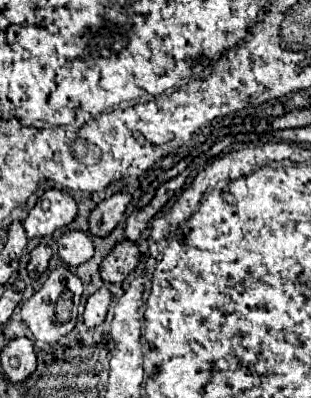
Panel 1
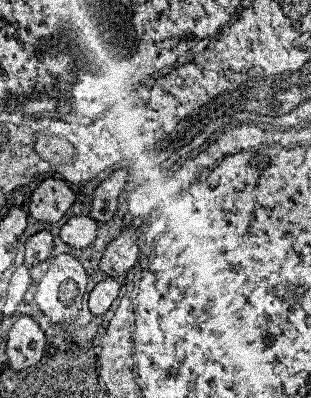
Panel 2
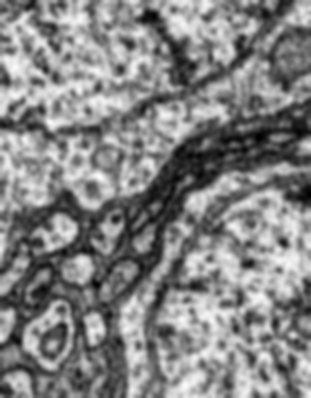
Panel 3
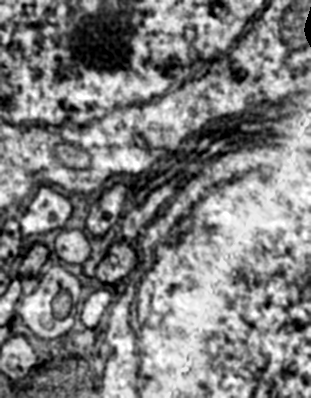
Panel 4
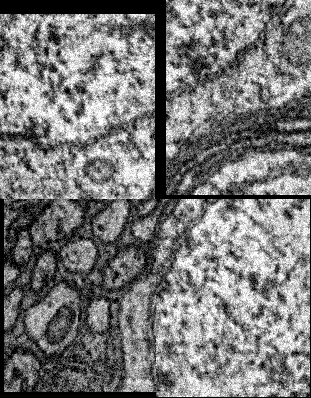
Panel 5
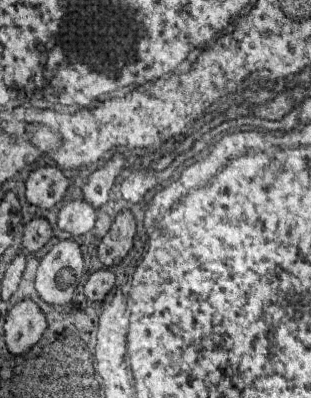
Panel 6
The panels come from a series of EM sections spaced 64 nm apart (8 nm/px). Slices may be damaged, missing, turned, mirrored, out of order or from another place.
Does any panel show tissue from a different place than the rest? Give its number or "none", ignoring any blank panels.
none

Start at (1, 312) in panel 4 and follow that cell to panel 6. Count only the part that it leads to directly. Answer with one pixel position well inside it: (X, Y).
(11, 283)

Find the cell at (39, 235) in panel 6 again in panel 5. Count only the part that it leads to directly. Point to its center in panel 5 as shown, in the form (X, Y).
(45, 270)

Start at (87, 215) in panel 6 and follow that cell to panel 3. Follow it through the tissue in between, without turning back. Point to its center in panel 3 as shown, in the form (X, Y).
(78, 269)

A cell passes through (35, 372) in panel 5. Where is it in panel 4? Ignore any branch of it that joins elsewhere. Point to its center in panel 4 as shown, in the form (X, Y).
(17, 358)

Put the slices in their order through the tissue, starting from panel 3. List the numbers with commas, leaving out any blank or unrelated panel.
3, 5, 1, 4, 2, 6

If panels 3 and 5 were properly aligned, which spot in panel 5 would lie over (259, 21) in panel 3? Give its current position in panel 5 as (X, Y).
(269, 16)

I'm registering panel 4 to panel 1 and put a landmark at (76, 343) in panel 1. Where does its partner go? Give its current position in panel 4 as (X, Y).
(73, 349)

